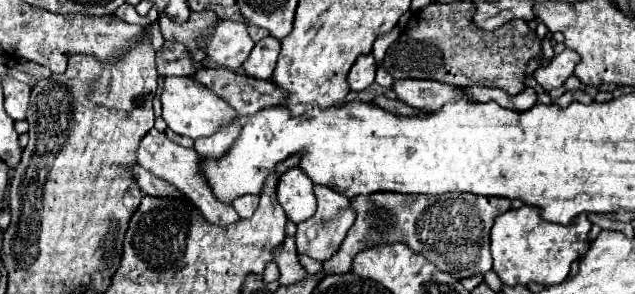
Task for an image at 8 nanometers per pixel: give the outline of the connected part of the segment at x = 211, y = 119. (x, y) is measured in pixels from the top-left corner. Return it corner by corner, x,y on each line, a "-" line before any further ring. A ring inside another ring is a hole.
166,77
160,101
162,101
162,119
166,121
166,125
174,133
186,135
190,139
212,135
220,125
226,125
232,117
238,117
236,111
232,111
232,107
228,107
226,101
222,101
216,93
202,87
198,81
190,77

